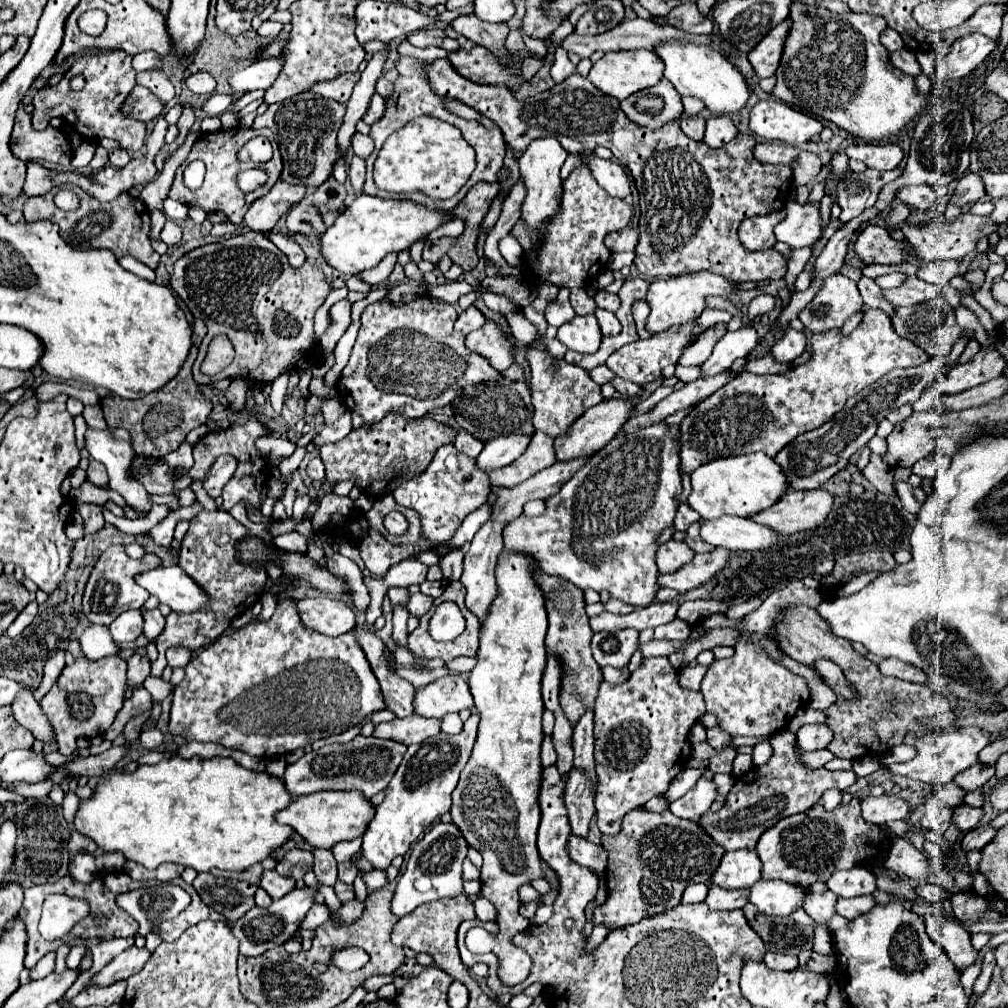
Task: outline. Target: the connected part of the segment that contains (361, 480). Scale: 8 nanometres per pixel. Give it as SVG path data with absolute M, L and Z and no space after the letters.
M390 411L382 421L374 425L362 425L352 429L342 441L324 445L320 457L326 465L326 481L336 485L338 481L354 481L356 487L368 497L380 497L392 493L404 481L420 475L432 461L436 449L454 441L454 429L424 415L416 421Z

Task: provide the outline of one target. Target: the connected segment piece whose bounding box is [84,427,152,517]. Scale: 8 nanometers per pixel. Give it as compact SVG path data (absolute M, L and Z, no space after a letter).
M90 429L84 435L86 449L90 451L90 457L100 461L108 469L110 483L108 487L116 493L120 493L128 507L132 507L136 513L146 517L152 509L150 493L144 489L140 481L132 477L132 461L134 461L134 449L130 443L114 439L110 431L96 431Z

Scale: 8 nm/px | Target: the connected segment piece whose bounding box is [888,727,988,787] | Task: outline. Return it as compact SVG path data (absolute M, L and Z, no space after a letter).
M962 727L962 729L954 729L950 733L942 731L942 733L930 733L926 737L906 737L904 743L914 745L918 749L918 755L912 761L888 765L888 769L896 775L918 779L918 781L930 783L934 787L944 787L958 773L962 773L964 769L978 763L978 753L988 745L988 737L978 727Z

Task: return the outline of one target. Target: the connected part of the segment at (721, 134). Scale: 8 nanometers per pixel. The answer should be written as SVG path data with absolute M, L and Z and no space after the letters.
M710 117L706 121L704 143L718 149L718 147L724 147L728 141L732 141L736 137L736 133L738 131L730 117Z

